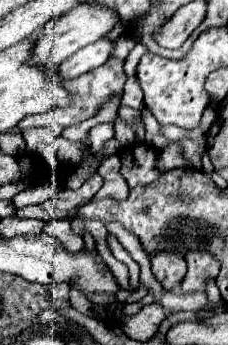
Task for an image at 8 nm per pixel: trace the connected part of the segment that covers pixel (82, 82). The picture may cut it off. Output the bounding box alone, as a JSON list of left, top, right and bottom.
[17,58,125,132]

